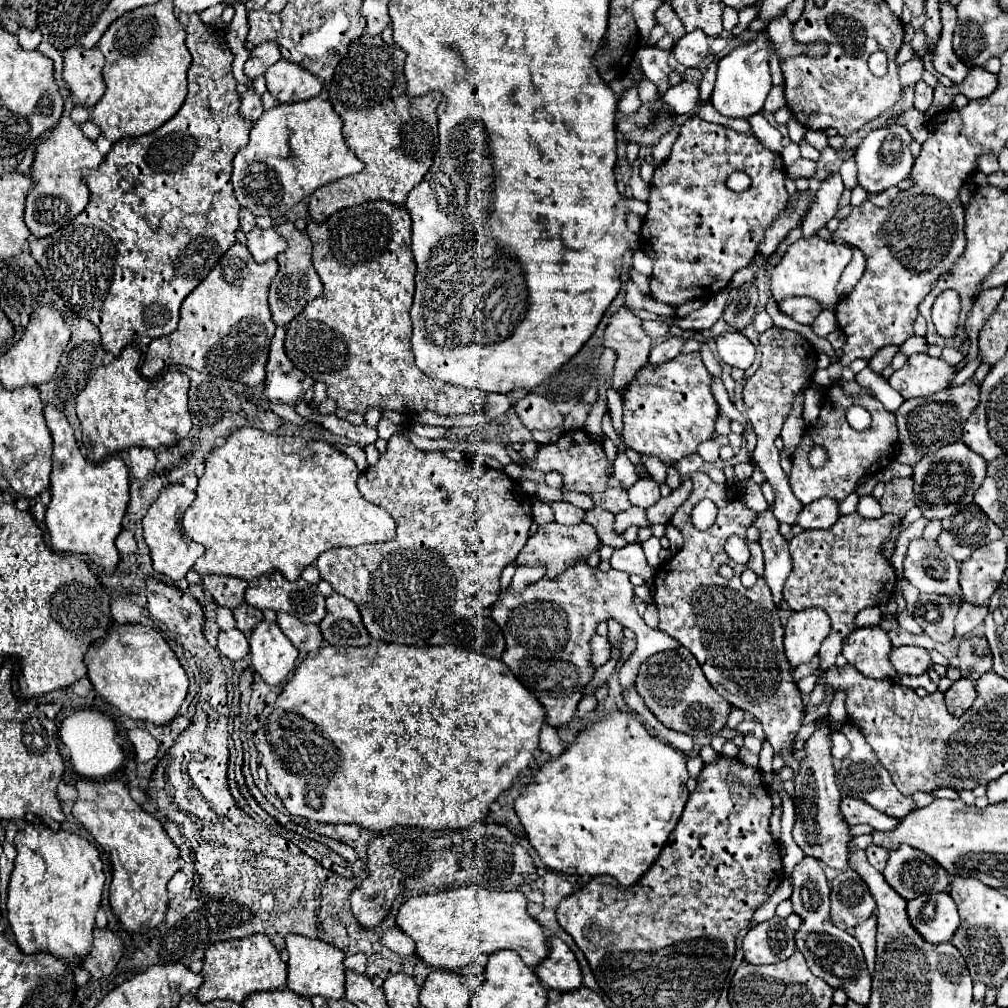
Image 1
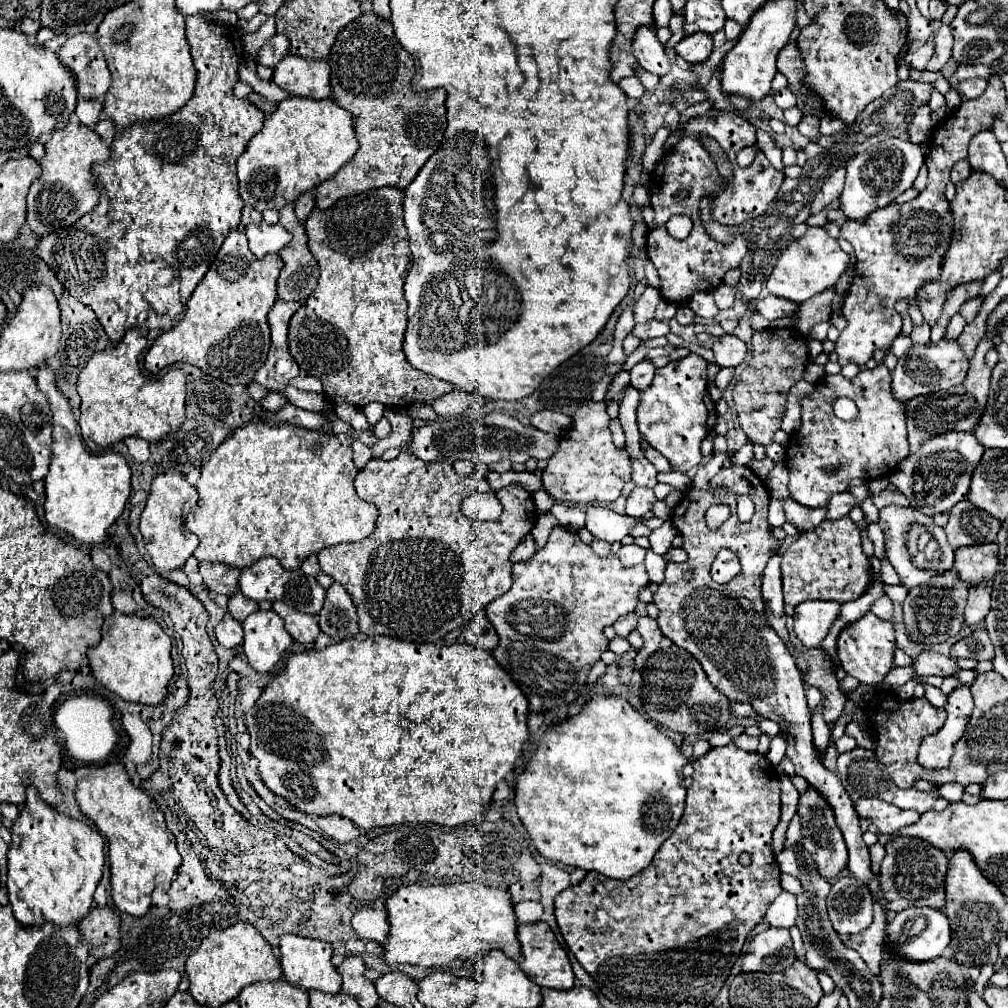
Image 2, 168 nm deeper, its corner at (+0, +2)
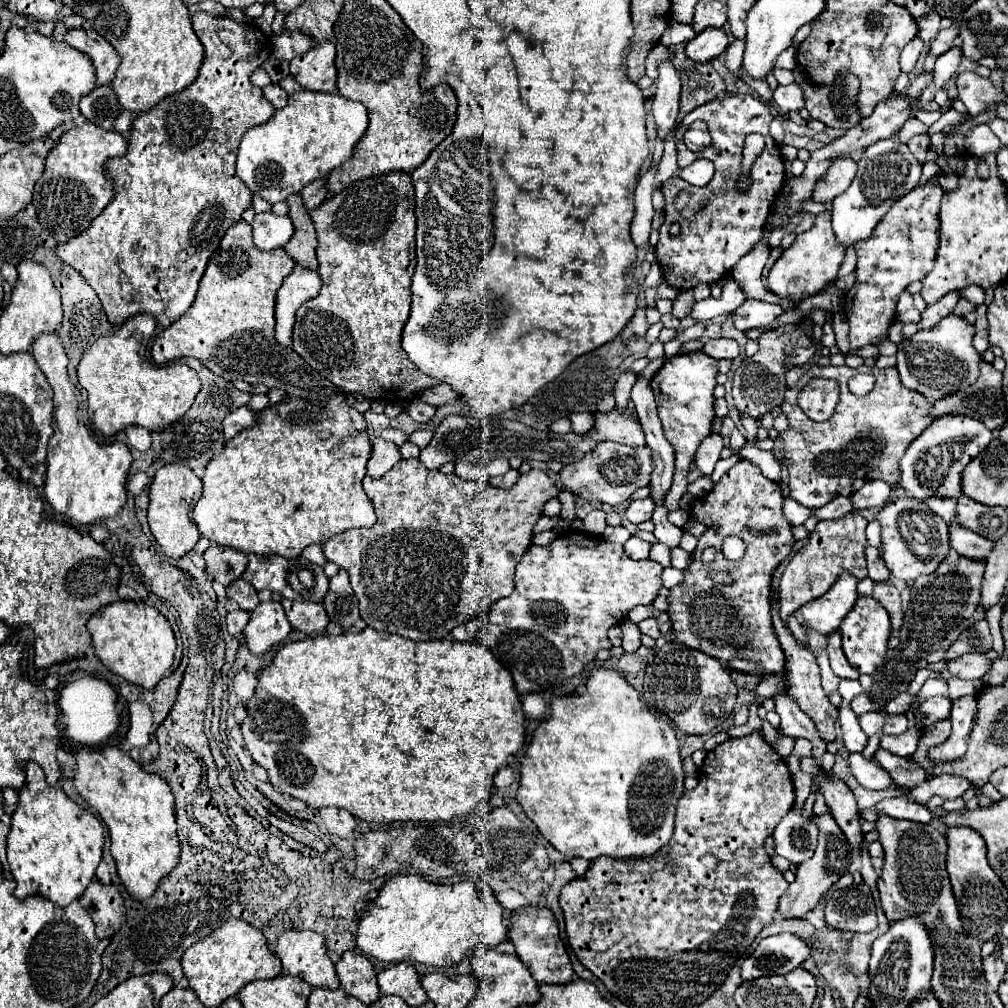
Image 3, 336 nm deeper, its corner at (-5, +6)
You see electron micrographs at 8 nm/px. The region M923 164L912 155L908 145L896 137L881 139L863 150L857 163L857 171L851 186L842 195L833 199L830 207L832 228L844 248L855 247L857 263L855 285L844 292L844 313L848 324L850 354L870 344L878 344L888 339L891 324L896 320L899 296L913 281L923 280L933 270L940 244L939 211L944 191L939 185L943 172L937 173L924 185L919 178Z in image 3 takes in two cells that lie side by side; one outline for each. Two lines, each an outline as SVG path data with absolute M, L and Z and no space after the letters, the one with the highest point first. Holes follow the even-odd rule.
M896 137L881 139L864 149L851 186L829 205L832 228L835 235L838 235L840 244L844 248L855 247L857 242L870 237L891 206L920 185L922 168L923 164L912 155L908 145L901 143Z
M943 172L937 173L924 185L920 184L910 194L904 195L898 202L891 206L890 211L880 219L875 226L873 233L867 239L857 242L855 248L857 253L857 263L855 273L857 280L855 285L844 292L844 313L848 324L850 354L856 352L870 344L878 344L883 339L888 339L891 324L896 320L896 310L898 307L899 296L906 291L906 288L913 281L923 280L933 270L937 259L940 244L940 220L939 211L944 191L939 185L939 178Z

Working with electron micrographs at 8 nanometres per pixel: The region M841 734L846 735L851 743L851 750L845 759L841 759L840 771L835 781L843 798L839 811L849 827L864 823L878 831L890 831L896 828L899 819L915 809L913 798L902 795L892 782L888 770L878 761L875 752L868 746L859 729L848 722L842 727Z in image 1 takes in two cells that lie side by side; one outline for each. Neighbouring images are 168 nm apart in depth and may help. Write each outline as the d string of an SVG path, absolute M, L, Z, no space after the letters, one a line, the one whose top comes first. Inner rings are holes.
M848 722L842 727L841 734L846 735L851 743L851 750L845 759L841 759L840 771L837 771L835 781L843 797L854 797L862 799L878 809L881 813L890 815L896 819L902 819L915 809L913 798L902 795L892 782L892 777L888 770L878 761L875 752L868 746L865 737L859 729L855 729Z
M843 797L840 800L839 811L849 827L864 823L874 830L885 832L895 829L899 823L899 819L881 813L866 801L854 797Z

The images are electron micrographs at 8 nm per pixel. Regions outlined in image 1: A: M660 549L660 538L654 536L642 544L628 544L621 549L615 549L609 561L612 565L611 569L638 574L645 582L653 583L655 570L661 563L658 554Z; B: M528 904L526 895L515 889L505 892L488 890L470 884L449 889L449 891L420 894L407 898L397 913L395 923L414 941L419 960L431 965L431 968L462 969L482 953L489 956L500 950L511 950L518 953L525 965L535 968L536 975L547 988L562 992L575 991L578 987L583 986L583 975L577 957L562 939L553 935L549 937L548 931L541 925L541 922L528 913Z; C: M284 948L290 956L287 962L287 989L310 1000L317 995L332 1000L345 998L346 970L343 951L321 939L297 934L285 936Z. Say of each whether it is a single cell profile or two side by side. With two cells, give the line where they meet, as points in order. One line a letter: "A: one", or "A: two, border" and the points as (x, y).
A: two, border (641, 544), (645, 559), (655, 569)
B: two, border (549, 937), (548, 954), (534, 967)
C: one

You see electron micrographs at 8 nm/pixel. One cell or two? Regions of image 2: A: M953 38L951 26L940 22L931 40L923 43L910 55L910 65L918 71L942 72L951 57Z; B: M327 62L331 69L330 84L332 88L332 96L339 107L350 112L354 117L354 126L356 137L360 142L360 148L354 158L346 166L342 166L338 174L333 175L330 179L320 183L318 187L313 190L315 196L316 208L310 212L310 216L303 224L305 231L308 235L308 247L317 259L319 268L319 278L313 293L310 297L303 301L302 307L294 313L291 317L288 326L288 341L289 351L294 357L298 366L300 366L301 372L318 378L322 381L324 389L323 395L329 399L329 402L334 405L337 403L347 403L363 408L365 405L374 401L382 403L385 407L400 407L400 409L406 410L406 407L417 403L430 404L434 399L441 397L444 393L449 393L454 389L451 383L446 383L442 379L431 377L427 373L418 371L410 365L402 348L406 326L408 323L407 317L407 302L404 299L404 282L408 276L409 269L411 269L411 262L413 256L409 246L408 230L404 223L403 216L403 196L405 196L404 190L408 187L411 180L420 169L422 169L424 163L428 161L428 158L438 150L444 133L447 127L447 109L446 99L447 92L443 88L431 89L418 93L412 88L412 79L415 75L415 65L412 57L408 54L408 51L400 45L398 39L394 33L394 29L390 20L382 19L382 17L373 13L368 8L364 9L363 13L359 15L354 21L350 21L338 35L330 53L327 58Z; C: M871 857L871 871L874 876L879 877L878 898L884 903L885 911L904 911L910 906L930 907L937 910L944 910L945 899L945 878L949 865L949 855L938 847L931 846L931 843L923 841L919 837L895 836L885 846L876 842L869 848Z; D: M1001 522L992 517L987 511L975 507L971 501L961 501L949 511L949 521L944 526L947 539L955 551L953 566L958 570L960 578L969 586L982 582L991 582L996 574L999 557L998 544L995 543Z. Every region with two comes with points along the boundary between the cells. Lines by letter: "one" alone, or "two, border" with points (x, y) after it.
A: two, border (932, 39), (934, 49), (927, 61), (926, 69)
B: two, border (403, 190), (395, 186), (379, 186), (339, 198), (326, 208), (316, 208)
C: two, border (885, 846), (885, 855), (881, 860), (878, 876)
D: two, border (994, 542), (958, 546), (955, 549)

